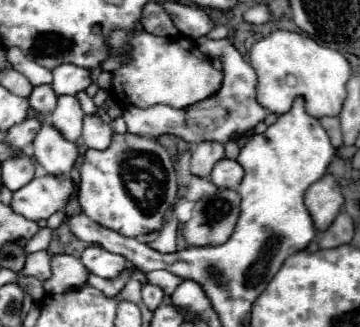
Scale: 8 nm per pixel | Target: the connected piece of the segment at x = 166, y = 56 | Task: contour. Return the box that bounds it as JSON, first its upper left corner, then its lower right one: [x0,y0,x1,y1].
[108,31,222,109]

